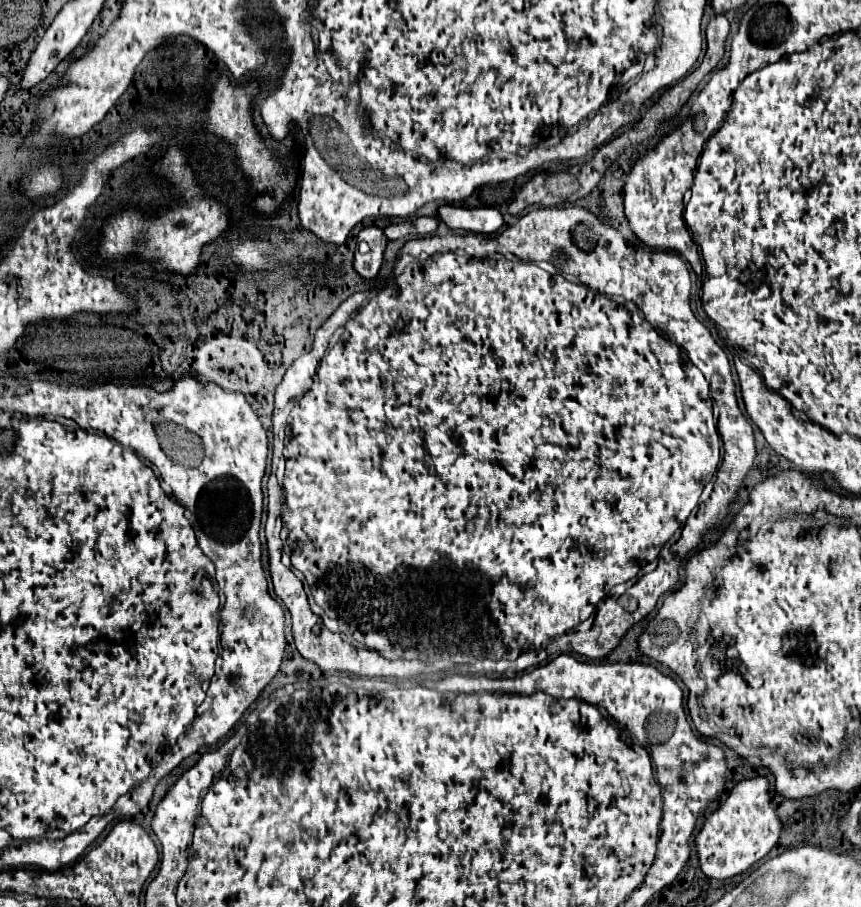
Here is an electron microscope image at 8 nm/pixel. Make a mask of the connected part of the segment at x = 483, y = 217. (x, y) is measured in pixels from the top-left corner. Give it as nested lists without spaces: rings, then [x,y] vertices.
[[[442,204],[438,208],[442,222],[452,230],[468,230],[476,234],[494,234],[504,224],[502,214],[496,208],[462,208]]]

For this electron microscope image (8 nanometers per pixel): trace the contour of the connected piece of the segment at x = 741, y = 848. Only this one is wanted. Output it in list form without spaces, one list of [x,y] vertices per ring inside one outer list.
[[[754,776],[738,782],[724,804],[720,804],[720,808],[706,820],[704,828],[696,836],[696,848],[702,872],[708,878],[726,880],[742,874],[778,844],[782,822],[776,814],[768,788],[770,780],[766,776]]]

